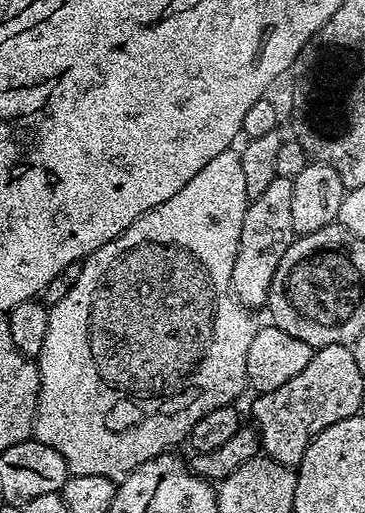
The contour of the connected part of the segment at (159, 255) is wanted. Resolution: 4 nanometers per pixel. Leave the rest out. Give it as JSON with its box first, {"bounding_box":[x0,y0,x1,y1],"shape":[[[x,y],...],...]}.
{"bounding_box":[34,147,257,479],"shape":[[[232,147],[221,151],[214,159],[209,159],[173,199],[165,199],[148,213],[143,213],[117,239],[105,243],[97,252],[82,262],[83,270],[79,278],[71,285],[71,290],[49,309],[49,331],[45,331],[45,347],[41,347],[37,358],[39,366],[39,407],[35,415],[34,440],[45,443],[57,451],[61,451],[67,460],[68,474],[101,475],[112,479],[122,478],[132,473],[141,463],[153,459],[157,455],[168,452],[179,440],[186,438],[191,432],[193,423],[201,419],[209,411],[222,405],[232,404],[245,390],[247,372],[245,359],[249,351],[249,343],[253,343],[253,335],[257,328],[252,310],[241,304],[235,297],[233,283],[233,267],[237,263],[237,247],[241,243],[241,223],[245,219],[249,200],[246,195],[245,176],[239,162],[240,150]]]}

